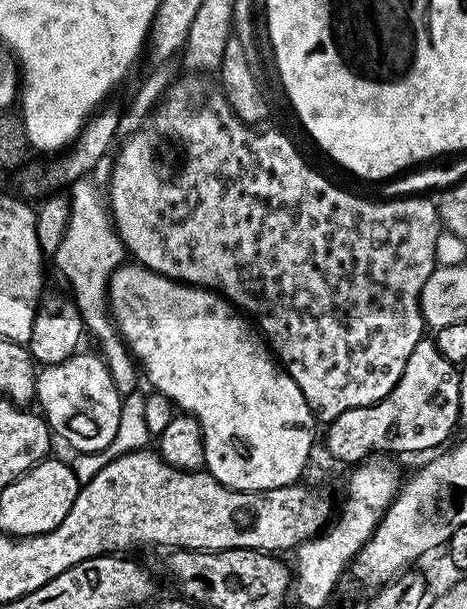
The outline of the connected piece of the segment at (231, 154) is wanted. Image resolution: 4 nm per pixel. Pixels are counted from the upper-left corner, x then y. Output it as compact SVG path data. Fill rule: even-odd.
M201 75L185 76L173 82L151 116L151 126L153 125L159 136L174 137L181 141L187 152L197 153L190 159L185 173L179 174L173 181L172 175L163 166L157 165L157 137L149 127L142 127L136 133L126 136L121 150L120 147L116 150L117 158L113 157L111 161L112 169L107 178L107 205L116 234L121 238L128 256L136 264L173 281L184 281L186 285L195 285L199 289L212 289L214 293L220 293L230 305L248 314L281 368L291 375L291 379L295 379L299 391L303 391L303 399L307 399L307 407L311 407L318 422L328 423L343 415L343 411L374 405L393 390L395 383L399 383L407 359L411 359L411 351L415 351L415 343L423 340L424 333L421 332L426 332L427 329L425 320L421 318L421 292L423 283L427 283L433 270L438 268L436 239L443 232L441 220L437 217L436 204L430 198L428 201L428 196L425 195L393 199L397 201L364 201L363 198L332 185L323 174L316 173L301 158L300 151L293 146L293 141L287 134L280 133L277 129L265 129L269 127L246 125L237 118L221 92L214 91L214 82L212 85L209 79Z

